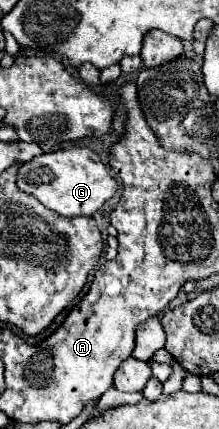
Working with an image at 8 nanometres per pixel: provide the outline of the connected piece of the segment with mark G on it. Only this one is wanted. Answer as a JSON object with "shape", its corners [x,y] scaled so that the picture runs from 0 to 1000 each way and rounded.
{"shape":[[[315,343],[242,357],[196,357],[105,380],[78,403],[87,445],[169,459],[215,487],[288,506],[416,506],[534,445],[534,422],[489,389],[397,343]]]}

